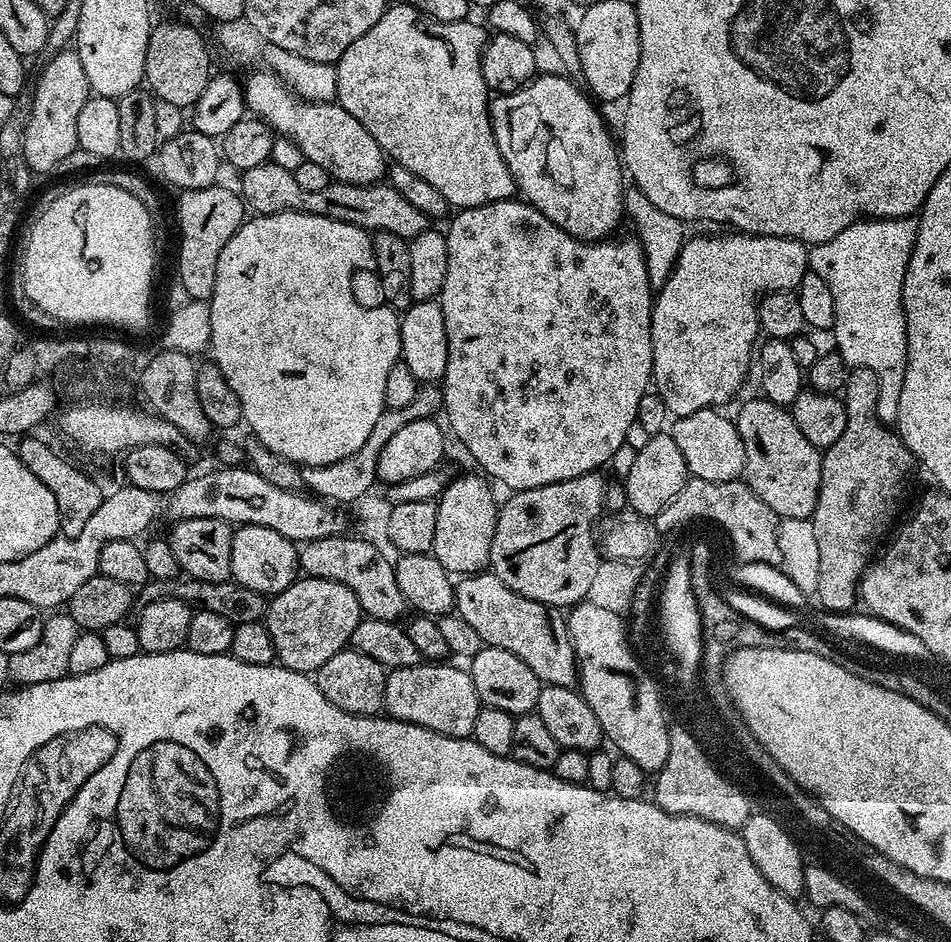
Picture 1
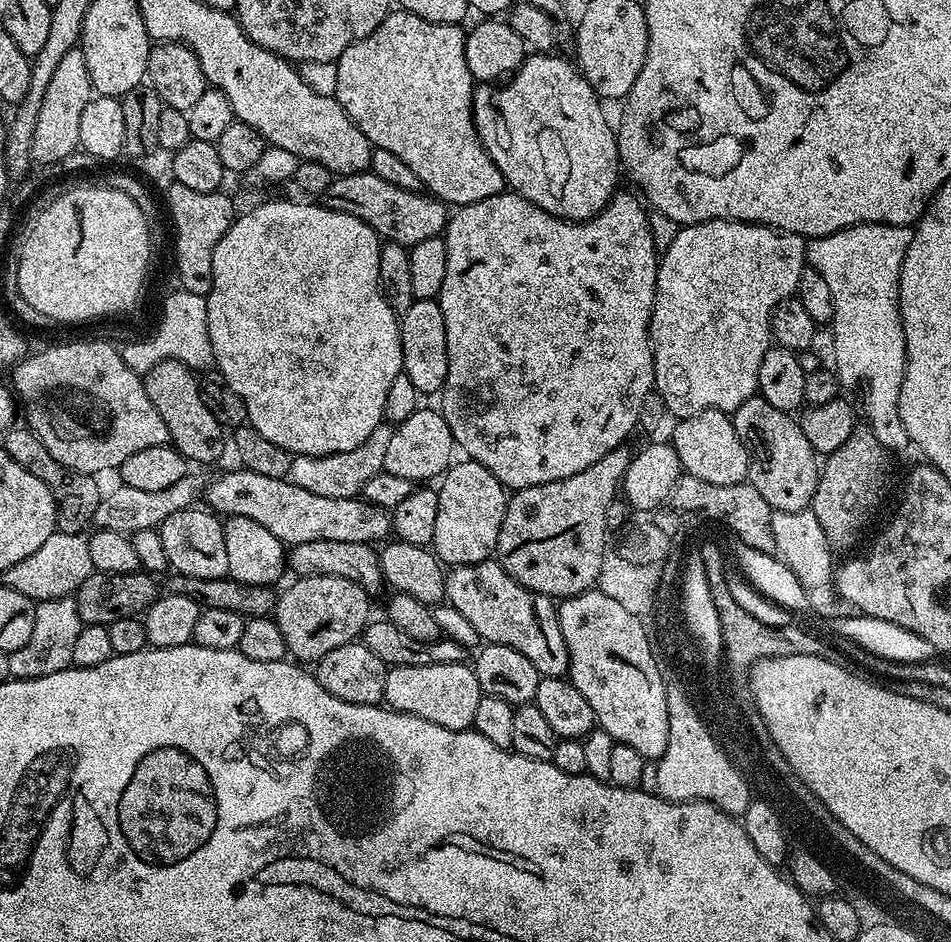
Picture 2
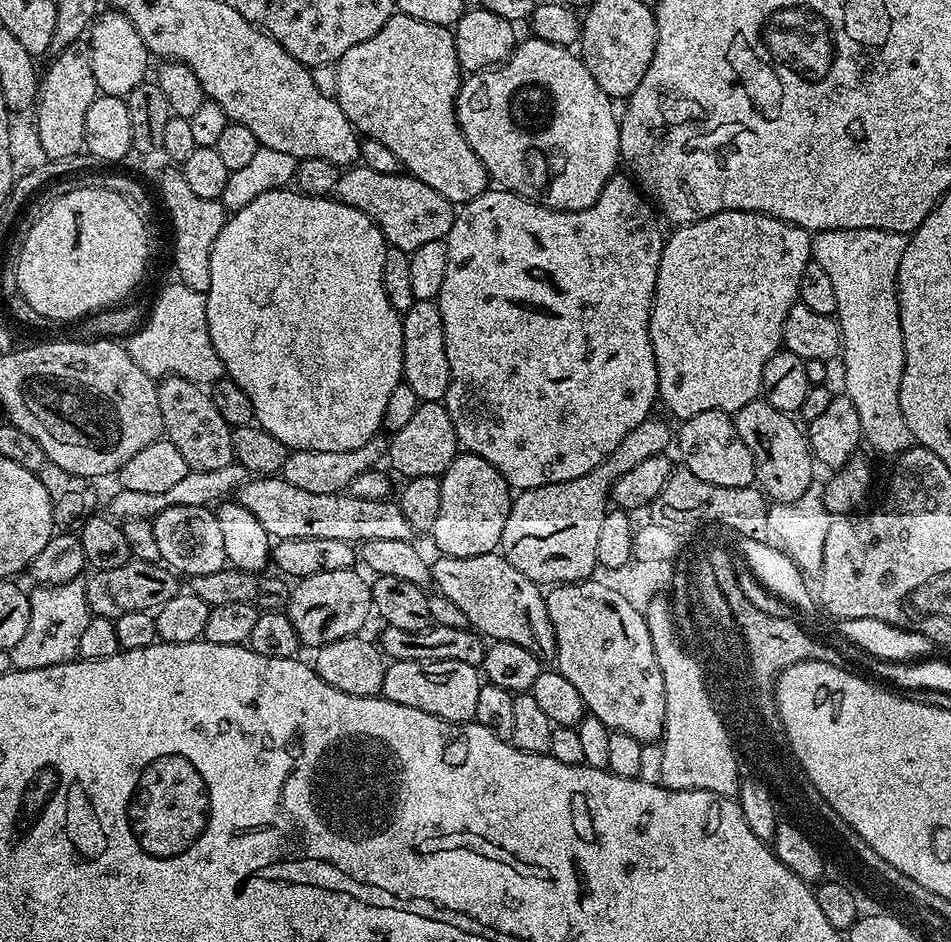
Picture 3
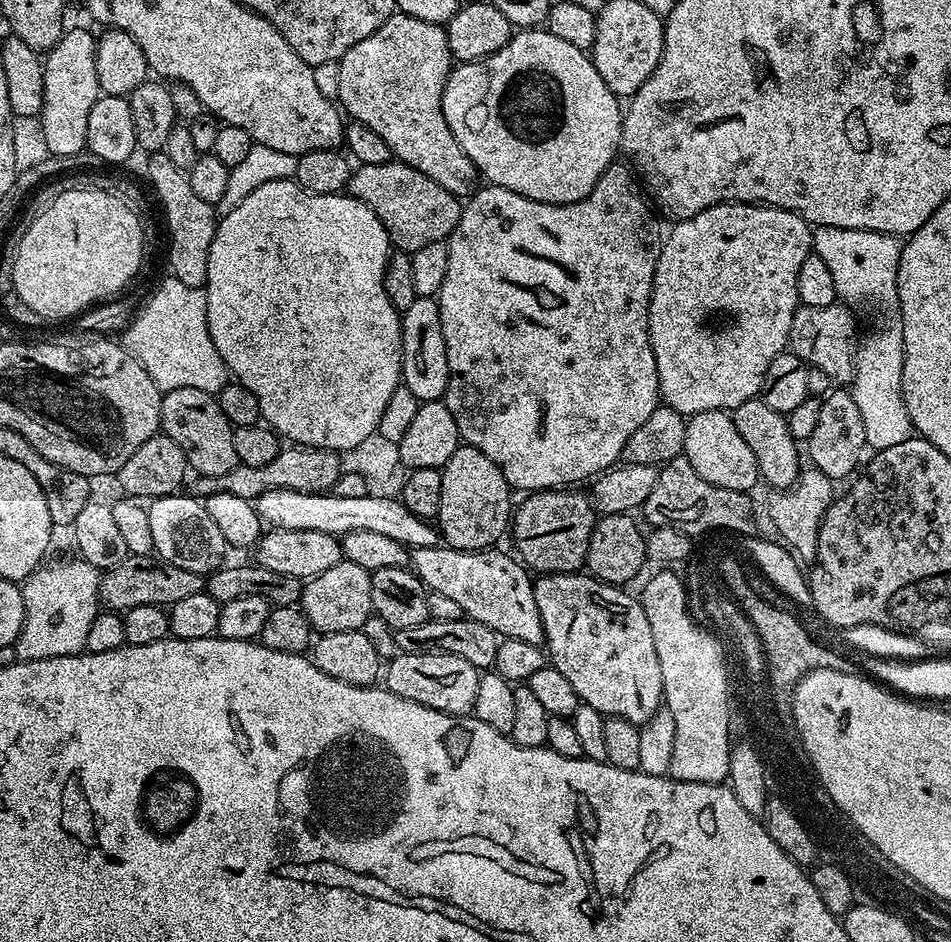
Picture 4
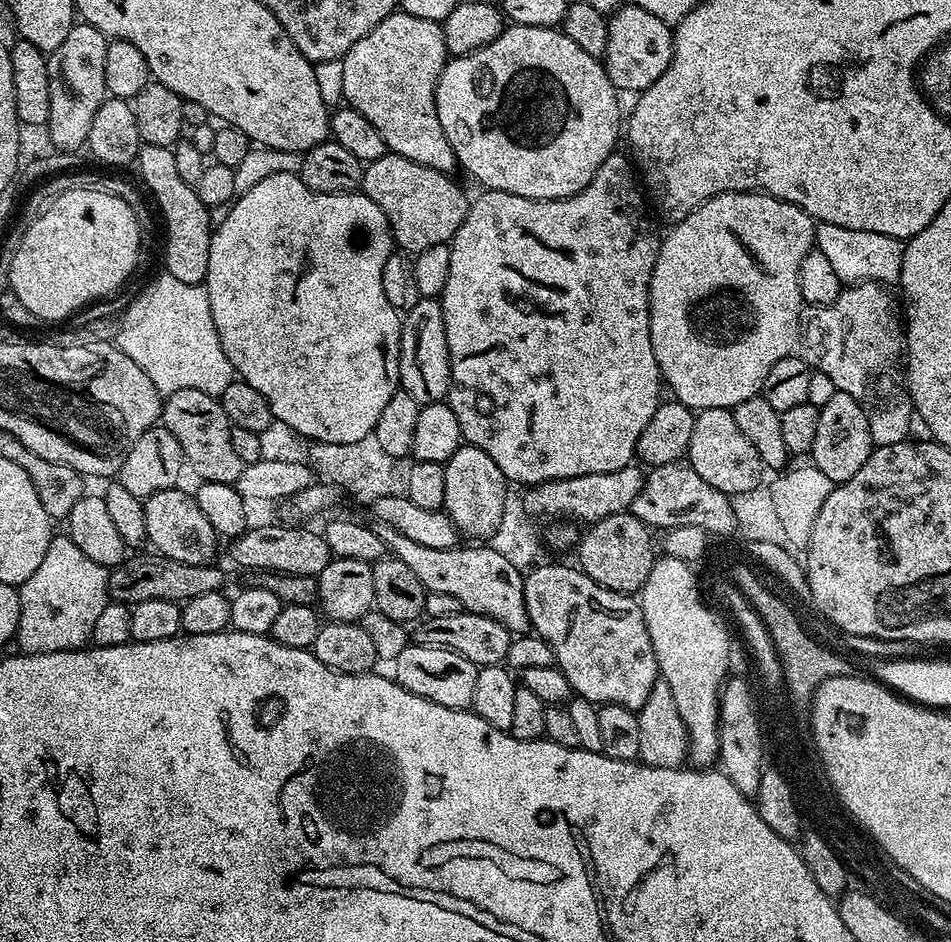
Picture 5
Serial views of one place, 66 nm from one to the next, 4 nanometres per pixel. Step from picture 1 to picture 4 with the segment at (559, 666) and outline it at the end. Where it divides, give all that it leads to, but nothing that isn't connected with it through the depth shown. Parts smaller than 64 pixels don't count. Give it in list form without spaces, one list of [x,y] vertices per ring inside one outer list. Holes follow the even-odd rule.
[[[449,546],[414,548],[410,567],[429,592],[446,594],[446,598],[458,602],[469,620],[490,626],[503,639],[543,645],[544,627],[532,593],[533,577],[515,555],[496,551],[464,552]]]

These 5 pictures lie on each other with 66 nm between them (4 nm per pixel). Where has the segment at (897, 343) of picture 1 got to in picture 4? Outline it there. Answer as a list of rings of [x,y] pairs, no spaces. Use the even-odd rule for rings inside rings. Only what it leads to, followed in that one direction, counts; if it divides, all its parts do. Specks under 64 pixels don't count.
[[[826,226],[816,228],[812,234],[812,251],[818,258],[822,258],[822,262],[826,262],[834,278],[837,297],[853,309],[869,308],[872,312],[884,315],[865,336],[863,333],[859,337],[850,385],[858,414],[862,414],[865,445],[873,453],[890,446],[899,446],[914,435],[910,414],[902,398],[904,339],[902,322],[897,315],[900,303],[896,289],[901,247],[897,237],[885,232]]]

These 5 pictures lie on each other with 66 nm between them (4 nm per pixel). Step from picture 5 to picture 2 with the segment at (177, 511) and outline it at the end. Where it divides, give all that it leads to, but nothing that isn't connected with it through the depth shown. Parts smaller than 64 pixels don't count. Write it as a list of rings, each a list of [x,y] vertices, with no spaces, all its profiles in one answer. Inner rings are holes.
[[[193,506],[170,514],[158,529],[162,550],[166,550],[168,567],[173,573],[190,578],[222,579],[228,576],[226,534],[221,517],[204,506]]]

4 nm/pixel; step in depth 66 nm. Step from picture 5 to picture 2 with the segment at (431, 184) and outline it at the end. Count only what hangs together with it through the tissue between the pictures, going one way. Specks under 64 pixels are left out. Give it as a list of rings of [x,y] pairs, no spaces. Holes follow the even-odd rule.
[[[371,170],[336,176],[332,185],[324,191],[322,203],[330,210],[362,218],[362,222],[366,222],[366,226],[373,228],[385,241],[401,244],[409,250],[418,242],[426,242],[426,238],[441,235],[448,226],[450,215],[449,205],[443,200],[423,191],[402,190],[402,186],[394,186],[394,182],[378,178],[378,174]]]

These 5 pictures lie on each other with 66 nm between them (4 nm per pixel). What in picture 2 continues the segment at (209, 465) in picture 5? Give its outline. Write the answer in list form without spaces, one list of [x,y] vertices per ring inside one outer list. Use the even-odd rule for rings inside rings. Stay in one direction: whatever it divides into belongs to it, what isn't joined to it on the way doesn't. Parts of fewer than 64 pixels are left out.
[[[163,360],[143,373],[142,379],[146,398],[150,398],[150,402],[154,402],[154,410],[162,414],[162,424],[166,426],[171,443],[185,460],[193,465],[214,463],[224,452],[223,436],[226,432],[218,418],[210,414],[210,406],[206,406],[202,398],[197,373],[177,360]]]

